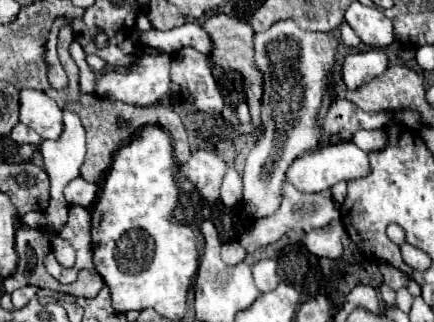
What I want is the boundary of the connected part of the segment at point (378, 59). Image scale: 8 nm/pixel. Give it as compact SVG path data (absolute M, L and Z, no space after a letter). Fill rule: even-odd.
M369 50L361 54L351 54L345 58L341 74L343 82L349 90L355 90L367 82L371 82L375 76L383 74L387 70L387 56L383 50Z

